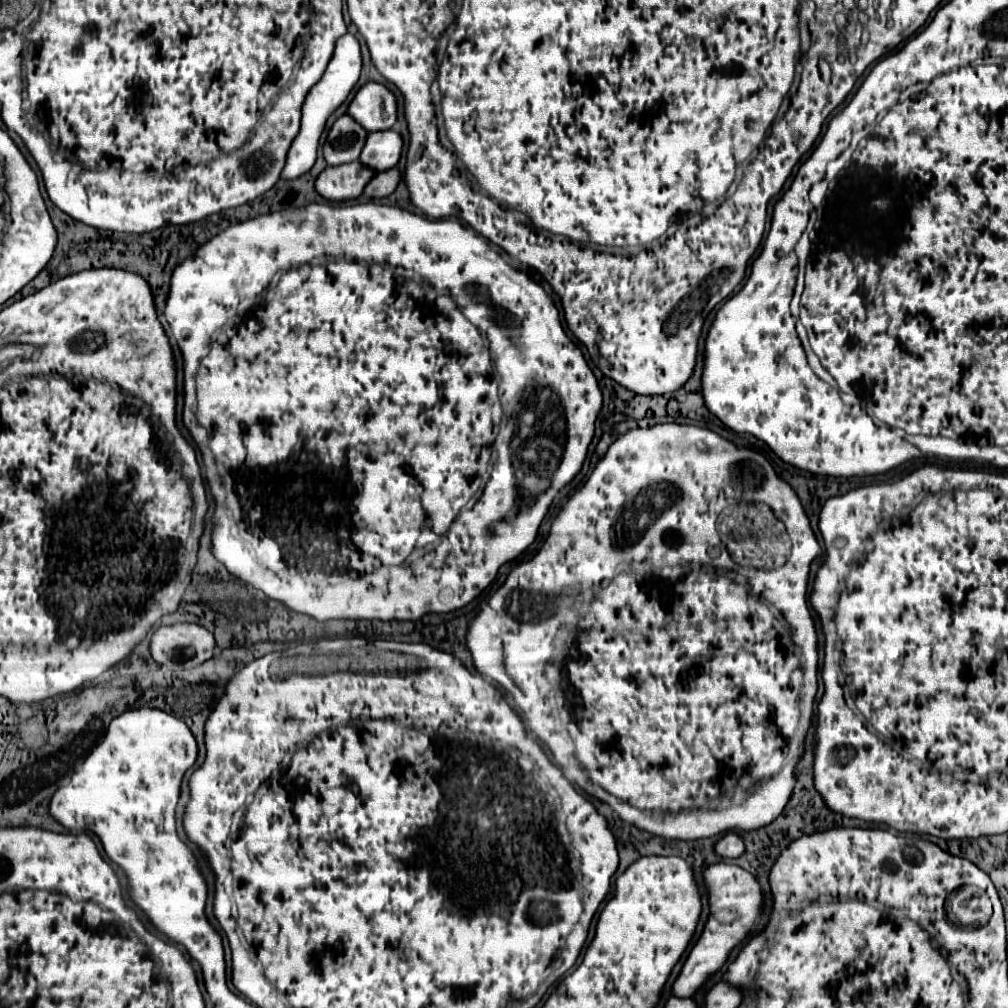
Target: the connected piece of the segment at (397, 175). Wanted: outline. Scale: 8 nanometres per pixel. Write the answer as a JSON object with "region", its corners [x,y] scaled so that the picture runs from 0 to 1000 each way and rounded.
{"region":[[[388,167],[388,169],[382,169],[382,171],[374,171],[372,177],[364,183],[360,194],[362,196],[380,196],[380,194],[386,194],[392,190],[394,183],[398,181],[398,171],[396,167]]]}

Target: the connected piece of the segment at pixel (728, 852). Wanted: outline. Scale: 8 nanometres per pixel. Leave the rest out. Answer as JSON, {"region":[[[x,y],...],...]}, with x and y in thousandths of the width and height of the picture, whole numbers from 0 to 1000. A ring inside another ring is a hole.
{"region":[[[721,825],[709,839],[709,845],[713,849],[721,849],[721,851],[731,851],[739,845],[739,835],[731,825]]]}

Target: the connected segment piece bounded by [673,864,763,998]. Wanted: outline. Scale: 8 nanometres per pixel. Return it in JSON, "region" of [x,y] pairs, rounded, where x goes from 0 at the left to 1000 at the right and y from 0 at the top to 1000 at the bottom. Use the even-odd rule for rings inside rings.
{"region":[[[707,857],[699,865],[699,875],[703,881],[703,895],[705,895],[705,909],[699,917],[699,923],[688,942],[684,944],[684,950],[674,966],[674,970],[668,976],[668,988],[684,990],[688,988],[707,966],[711,966],[727,940],[735,937],[751,919],[755,905],[757,905],[757,883],[753,873],[729,857]]]}

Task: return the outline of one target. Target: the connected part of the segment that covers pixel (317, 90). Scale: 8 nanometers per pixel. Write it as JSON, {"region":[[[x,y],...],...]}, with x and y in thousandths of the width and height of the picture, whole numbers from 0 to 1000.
{"region":[[[342,34],[334,40],[330,58],[326,60],[326,65],[320,73],[320,77],[311,85],[307,95],[303,97],[301,103],[301,117],[299,117],[299,129],[295,137],[291,139],[291,145],[285,153],[285,163],[281,167],[281,177],[297,177],[299,173],[307,171],[314,159],[314,147],[316,147],[316,137],[320,133],[320,127],[326,119],[326,115],[344,99],[348,89],[352,87],[354,79],[358,73],[358,48],[356,42],[350,34]]]}

